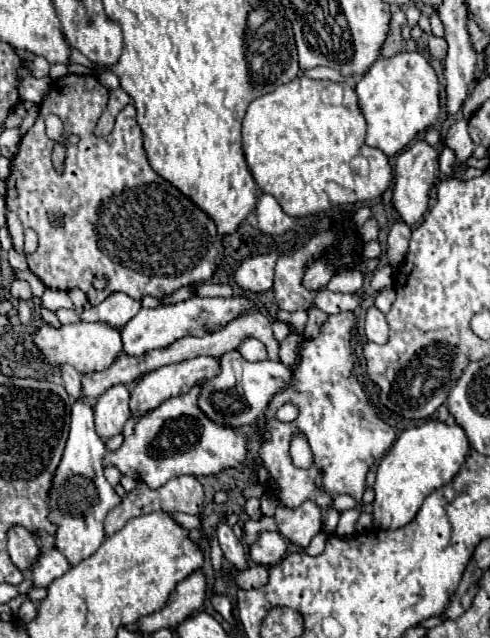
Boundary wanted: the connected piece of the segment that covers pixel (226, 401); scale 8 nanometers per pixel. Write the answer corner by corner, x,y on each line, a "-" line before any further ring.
237,350
225,352
221,356
221,374
203,384
199,398
201,410
215,422
225,422
231,426
245,426
257,420
257,412
265,412
270,400
293,384
293,374
281,362
247,362

